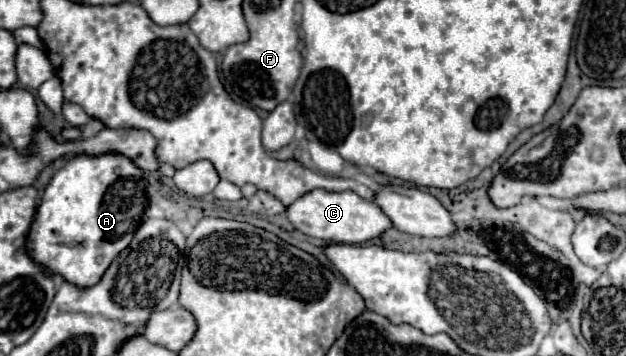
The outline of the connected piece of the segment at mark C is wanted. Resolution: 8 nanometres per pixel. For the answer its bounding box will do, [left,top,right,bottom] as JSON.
[288,190,392,244]

